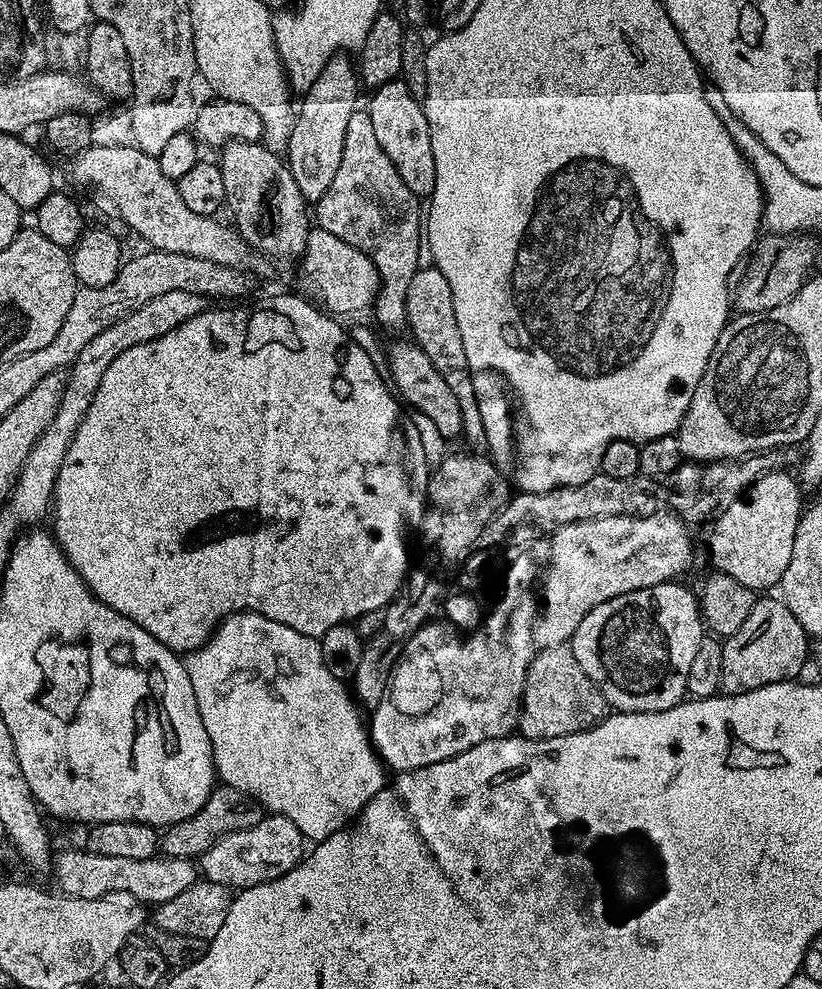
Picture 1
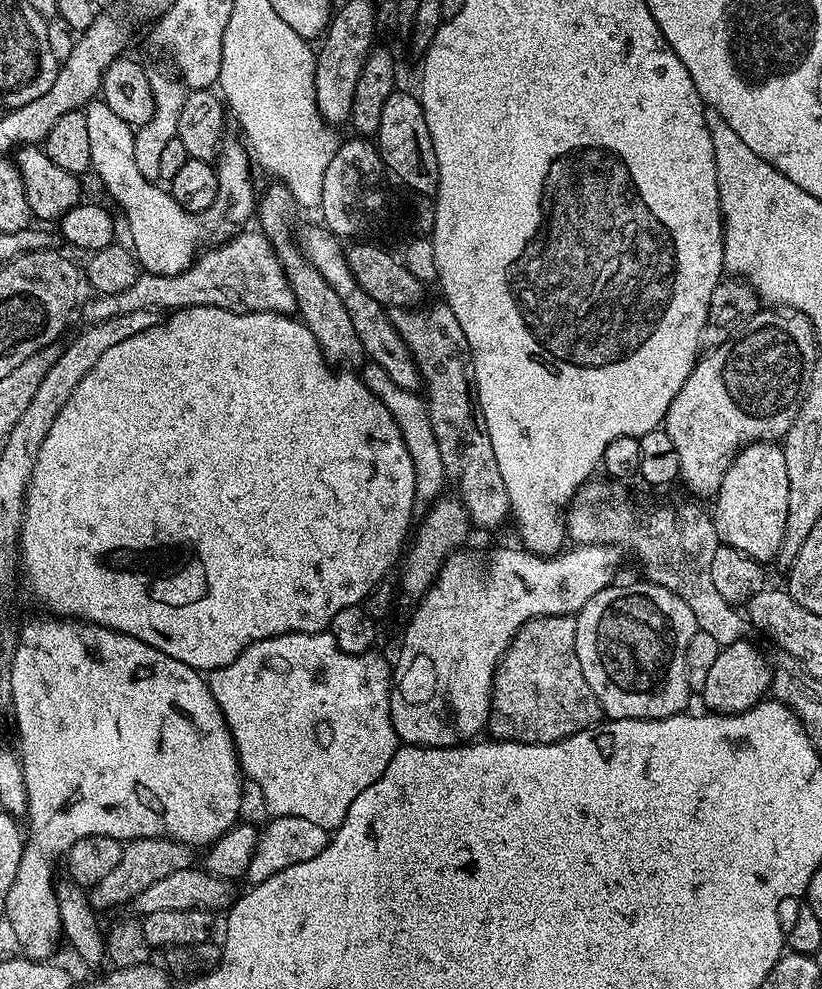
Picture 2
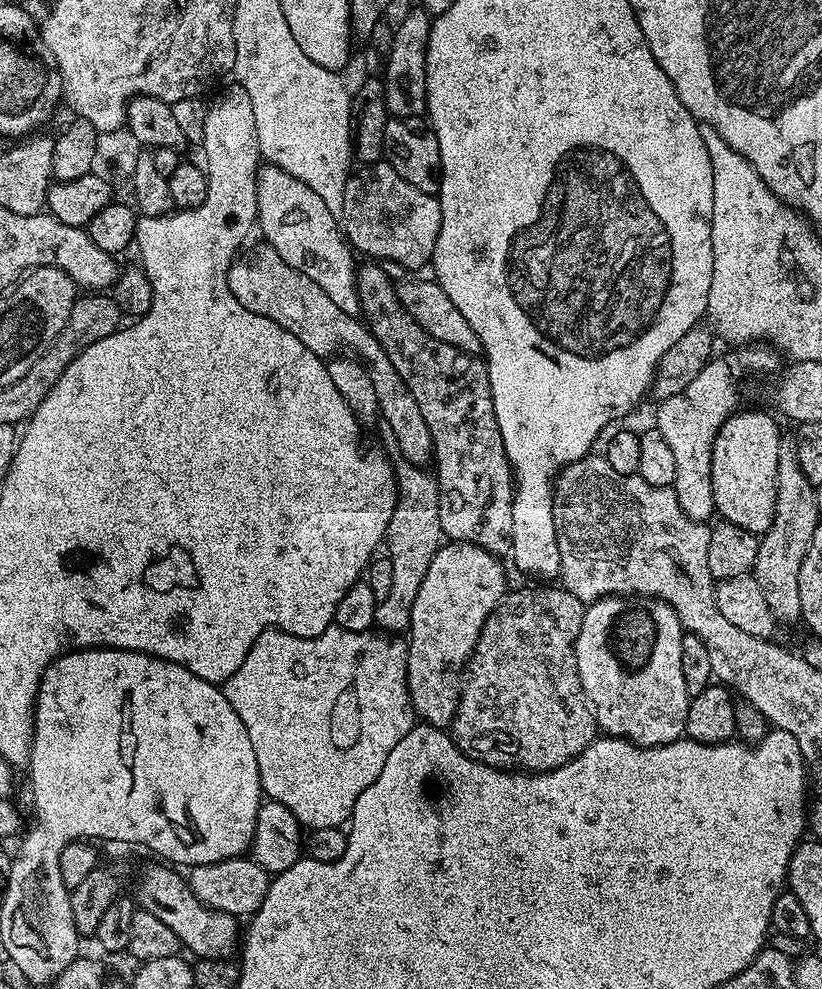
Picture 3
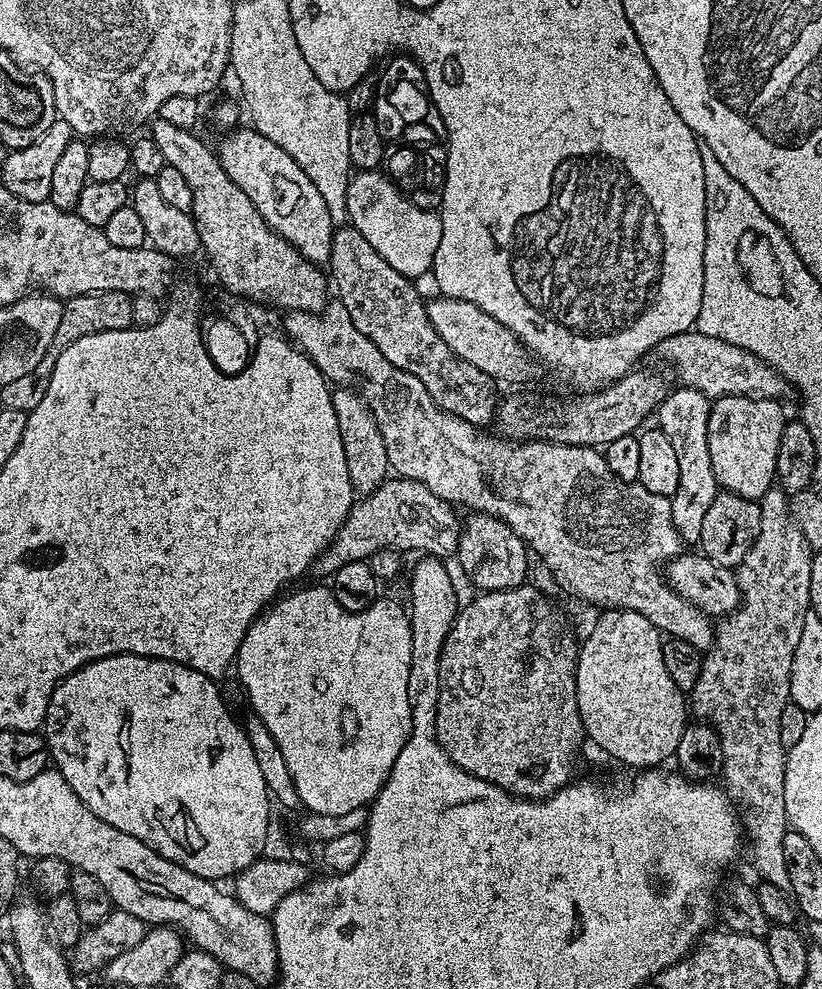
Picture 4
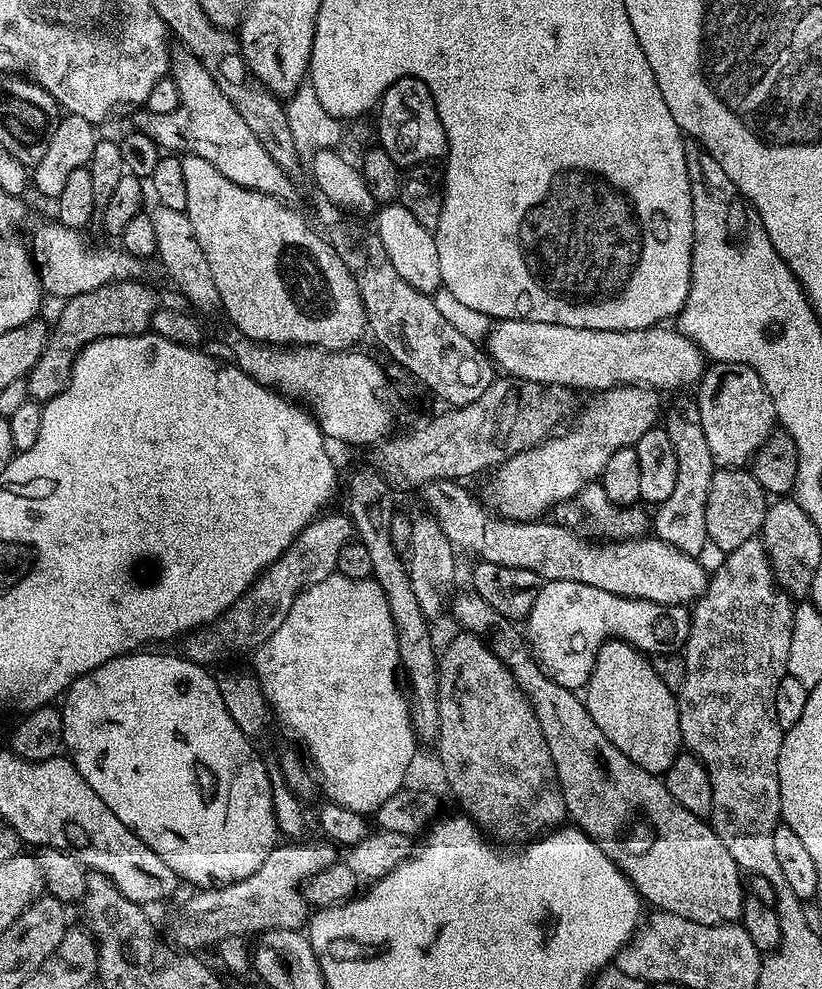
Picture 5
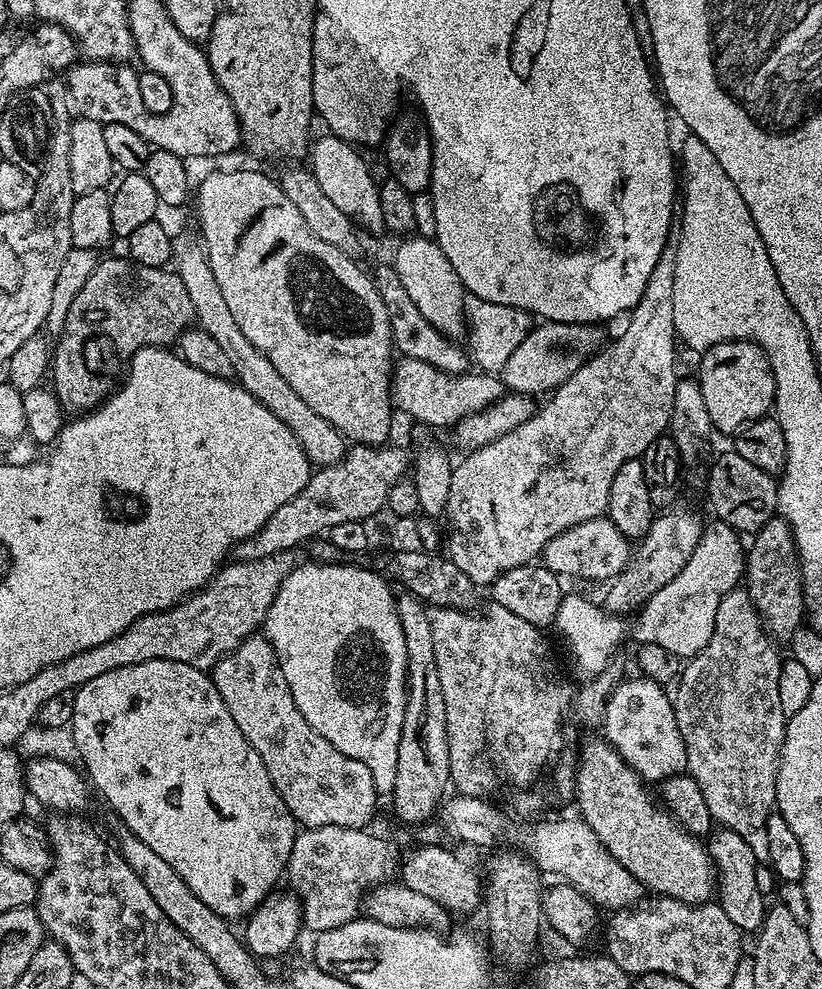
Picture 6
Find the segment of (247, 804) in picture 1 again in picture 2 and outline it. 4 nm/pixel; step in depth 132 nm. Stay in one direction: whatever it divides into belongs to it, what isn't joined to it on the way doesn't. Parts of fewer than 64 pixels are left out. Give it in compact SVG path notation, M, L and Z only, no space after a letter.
M142 838L141 840L129 840L124 844L122 850L122 862L102 878L102 882L90 889L88 900L92 903L93 909L116 908L119 904L131 905L142 890L149 888L153 882L159 882L166 878L166 874L174 874L174 870L186 870L193 867L192 860L193 845L183 844L177 840L166 838Z

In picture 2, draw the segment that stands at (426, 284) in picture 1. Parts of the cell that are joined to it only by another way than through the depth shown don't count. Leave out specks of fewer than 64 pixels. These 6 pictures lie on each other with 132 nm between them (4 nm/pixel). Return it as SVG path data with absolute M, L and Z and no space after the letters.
M437 302L433 308L423 308L393 308L388 312L388 317L390 322L394 322L394 330L398 330L402 342L411 350L421 381L426 388L428 384L426 401L430 423L437 438L439 453L442 454L447 479L452 484L456 483L455 495L468 511L468 519L475 527L477 524L480 528L496 528L504 519L509 519L512 507L510 494L506 494L506 482L502 482L502 474L498 471L498 458L494 458L494 446L490 446L490 434L486 430L480 403L476 400L472 351L466 342L466 334L462 334L462 326L458 326L458 318L454 318L454 310L450 310L448 304Z

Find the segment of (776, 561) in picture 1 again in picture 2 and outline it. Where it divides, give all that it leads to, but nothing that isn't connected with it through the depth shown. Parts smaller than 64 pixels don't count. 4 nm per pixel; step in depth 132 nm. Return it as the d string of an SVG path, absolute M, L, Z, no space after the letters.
M755 440L753 444L745 444L744 447L741 448L739 454L737 454L734 458L734 462L730 466L730 470L726 470L726 474L722 478L722 486L718 489L714 497L716 509L711 509L710 512L720 543L728 544L734 550L742 550L742 554L746 554L750 558L754 558L755 560L759 560L761 562L769 562L768 560L775 561L780 555L782 538L786 534L786 505L788 495L790 495L790 481L786 479L786 454L784 453L783 447L781 447L779 443L770 440Z

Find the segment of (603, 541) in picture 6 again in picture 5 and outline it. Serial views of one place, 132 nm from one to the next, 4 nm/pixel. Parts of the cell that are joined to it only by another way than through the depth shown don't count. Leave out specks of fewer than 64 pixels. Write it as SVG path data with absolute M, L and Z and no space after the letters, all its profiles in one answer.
M455 480L433 482L423 489L424 500L428 503L427 511L442 526L453 549L473 548L480 555L481 561L498 566L530 570L538 574L544 582L549 580L586 582L586 586L598 586L598 590L604 590L615 596L627 596L629 600L649 600L650 602L688 606L699 600L700 595L708 589L709 569L704 569L697 557L670 546L655 535L645 534L639 538L597 542L595 539L581 536L578 532L571 532L563 524L555 522L544 524L545 522L505 520L489 511L483 503L480 505L464 487L463 483Z

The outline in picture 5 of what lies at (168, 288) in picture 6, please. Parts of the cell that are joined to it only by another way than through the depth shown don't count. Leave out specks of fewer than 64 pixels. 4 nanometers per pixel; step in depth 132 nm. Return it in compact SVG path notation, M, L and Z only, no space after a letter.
M115 280L96 290L90 290L86 294L67 297L63 301L64 309L56 320L56 325L51 325L48 333L48 342L45 352L40 355L38 362L29 370L26 377L28 381L28 395L37 402L47 402L58 395L63 388L68 386L68 379L72 373L72 364L77 356L90 342L101 340L107 336L138 336L147 333L152 326L152 315L156 313L158 301L156 292L150 285L140 280Z

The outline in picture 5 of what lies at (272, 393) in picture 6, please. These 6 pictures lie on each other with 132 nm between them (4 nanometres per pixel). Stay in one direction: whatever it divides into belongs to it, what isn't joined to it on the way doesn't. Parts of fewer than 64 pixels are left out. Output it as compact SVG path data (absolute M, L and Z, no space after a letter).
M156 204L150 215L154 226L154 242L156 243L155 259L160 260L164 272L176 283L176 288L196 308L204 312L217 311L220 308L218 286L214 286L214 278L210 274L210 265L206 262L206 254L202 254L202 246L198 246L198 238L194 238L194 226L190 226L187 212L170 210L170 206Z

